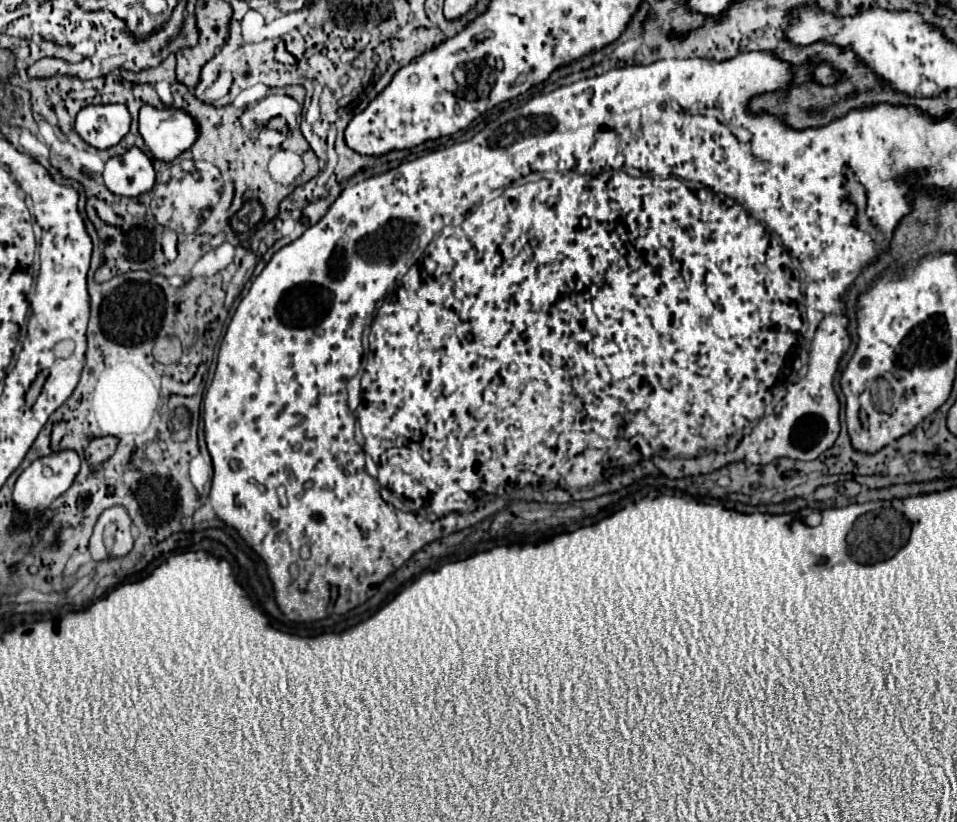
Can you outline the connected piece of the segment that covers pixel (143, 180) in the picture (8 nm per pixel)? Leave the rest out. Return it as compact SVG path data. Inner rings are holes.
M132 146L122 156L114 156L106 162L104 184L110 192L120 196L140 196L154 186L156 170L152 158L140 148Z

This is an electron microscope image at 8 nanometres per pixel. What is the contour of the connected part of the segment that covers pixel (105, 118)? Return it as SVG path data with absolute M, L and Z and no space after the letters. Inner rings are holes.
M126 104L86 106L76 116L76 132L94 148L116 146L130 130L132 116Z

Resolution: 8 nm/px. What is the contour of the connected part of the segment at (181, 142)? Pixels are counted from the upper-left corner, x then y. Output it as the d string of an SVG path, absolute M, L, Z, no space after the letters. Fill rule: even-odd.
M144 104L140 110L140 134L154 158L170 162L192 148L200 136L200 124L186 110Z

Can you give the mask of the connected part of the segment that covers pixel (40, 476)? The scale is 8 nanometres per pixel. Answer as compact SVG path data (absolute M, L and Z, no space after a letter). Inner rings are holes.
M58 450L48 456L42 456L38 460L34 460L18 476L18 480L14 484L14 492L12 492L14 504L18 508L26 510L28 514L36 514L36 510L46 510L60 494L64 494L72 486L78 472L80 472L80 456L76 450Z

